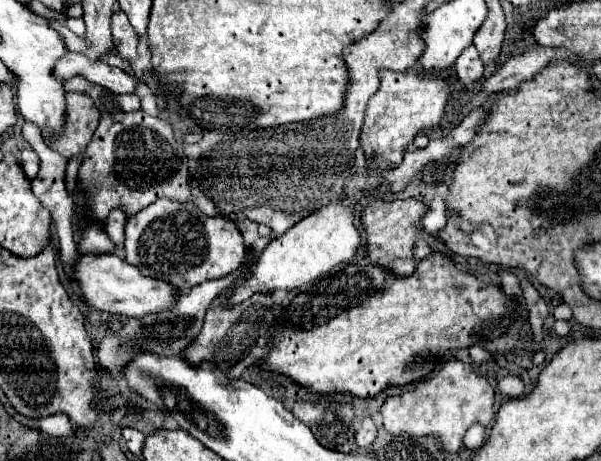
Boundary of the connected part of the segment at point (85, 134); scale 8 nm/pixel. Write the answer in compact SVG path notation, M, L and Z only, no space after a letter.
M67 92L66 103L66 127L52 143L52 149L70 159L86 151L86 145L96 131L100 113L94 107L92 99L82 93Z

